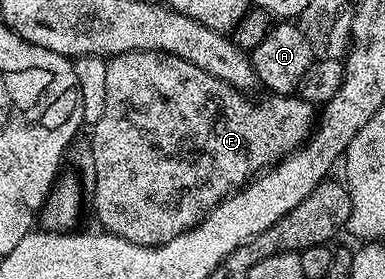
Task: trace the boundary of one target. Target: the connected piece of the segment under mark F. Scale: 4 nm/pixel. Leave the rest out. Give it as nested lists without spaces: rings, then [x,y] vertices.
[[[126,52],[120,56],[110,57],[105,70],[105,110],[101,110],[101,118],[97,118],[97,122],[90,129],[91,142],[89,141],[92,168],[95,171],[95,216],[103,223],[100,225],[114,236],[120,236],[134,244],[144,244],[150,248],[154,244],[164,244],[169,242],[169,238],[177,238],[177,234],[201,223],[209,210],[213,210],[227,196],[258,176],[264,168],[279,163],[293,149],[306,144],[317,120],[316,105],[310,104],[308,100],[302,100],[297,94],[271,94],[266,97],[268,100],[263,100],[260,104],[254,104],[251,98],[250,95],[229,86],[221,78],[205,74],[205,70],[193,66],[193,62],[185,62],[185,58],[177,58],[168,52]]]

